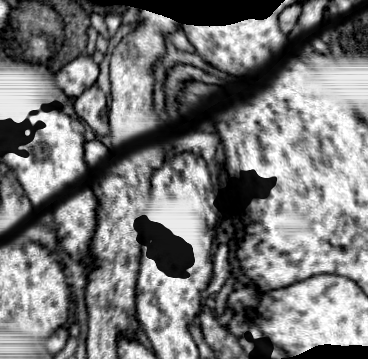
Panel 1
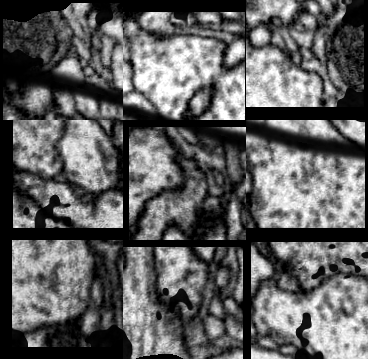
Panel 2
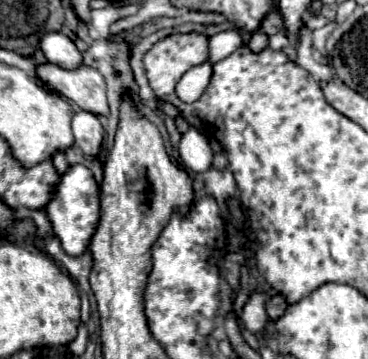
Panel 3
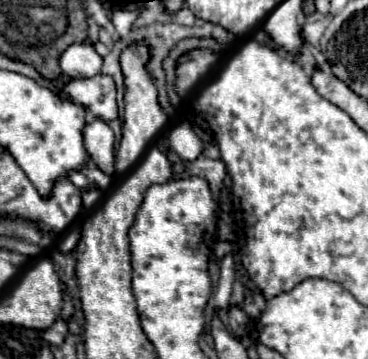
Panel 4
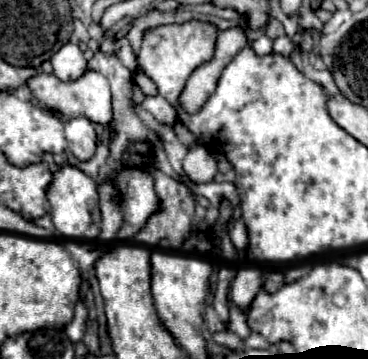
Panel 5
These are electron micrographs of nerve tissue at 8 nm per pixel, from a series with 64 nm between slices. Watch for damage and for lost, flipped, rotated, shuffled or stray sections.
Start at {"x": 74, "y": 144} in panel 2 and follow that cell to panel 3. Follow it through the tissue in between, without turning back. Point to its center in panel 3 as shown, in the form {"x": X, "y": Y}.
{"x": 74, "y": 208}

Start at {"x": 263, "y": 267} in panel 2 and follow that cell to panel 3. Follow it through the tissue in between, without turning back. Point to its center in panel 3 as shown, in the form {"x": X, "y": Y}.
{"x": 254, "y": 316}

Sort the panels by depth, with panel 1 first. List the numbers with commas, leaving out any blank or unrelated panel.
1, 4, 3, 5, 2

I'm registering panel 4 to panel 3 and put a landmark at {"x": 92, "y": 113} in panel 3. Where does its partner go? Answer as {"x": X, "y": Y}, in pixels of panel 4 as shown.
{"x": 101, "y": 117}

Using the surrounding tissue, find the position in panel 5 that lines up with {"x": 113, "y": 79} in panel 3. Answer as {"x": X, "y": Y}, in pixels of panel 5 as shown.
{"x": 114, "y": 82}

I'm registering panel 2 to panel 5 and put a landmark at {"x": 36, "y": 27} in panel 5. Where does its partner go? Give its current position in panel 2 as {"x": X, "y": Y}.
{"x": 34, "y": 44}

